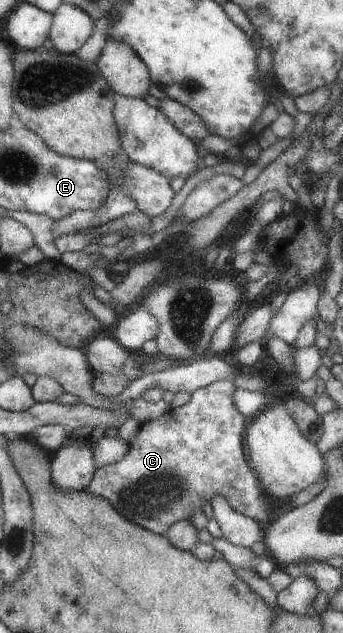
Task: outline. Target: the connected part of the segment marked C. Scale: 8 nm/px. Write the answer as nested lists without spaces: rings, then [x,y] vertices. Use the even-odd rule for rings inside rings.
[[[233,379],[216,380],[202,386],[191,392],[189,401],[183,405],[170,408],[161,416],[139,424],[123,457],[96,468],[84,492],[103,497],[112,508],[120,511],[120,515],[124,515],[124,519],[158,535],[163,535],[173,523],[188,520],[194,511],[200,510],[203,504],[210,503],[210,498],[214,496],[223,497],[235,512],[260,525],[268,523],[270,509],[246,460],[243,440],[248,419],[236,410],[230,399],[234,389]]]

